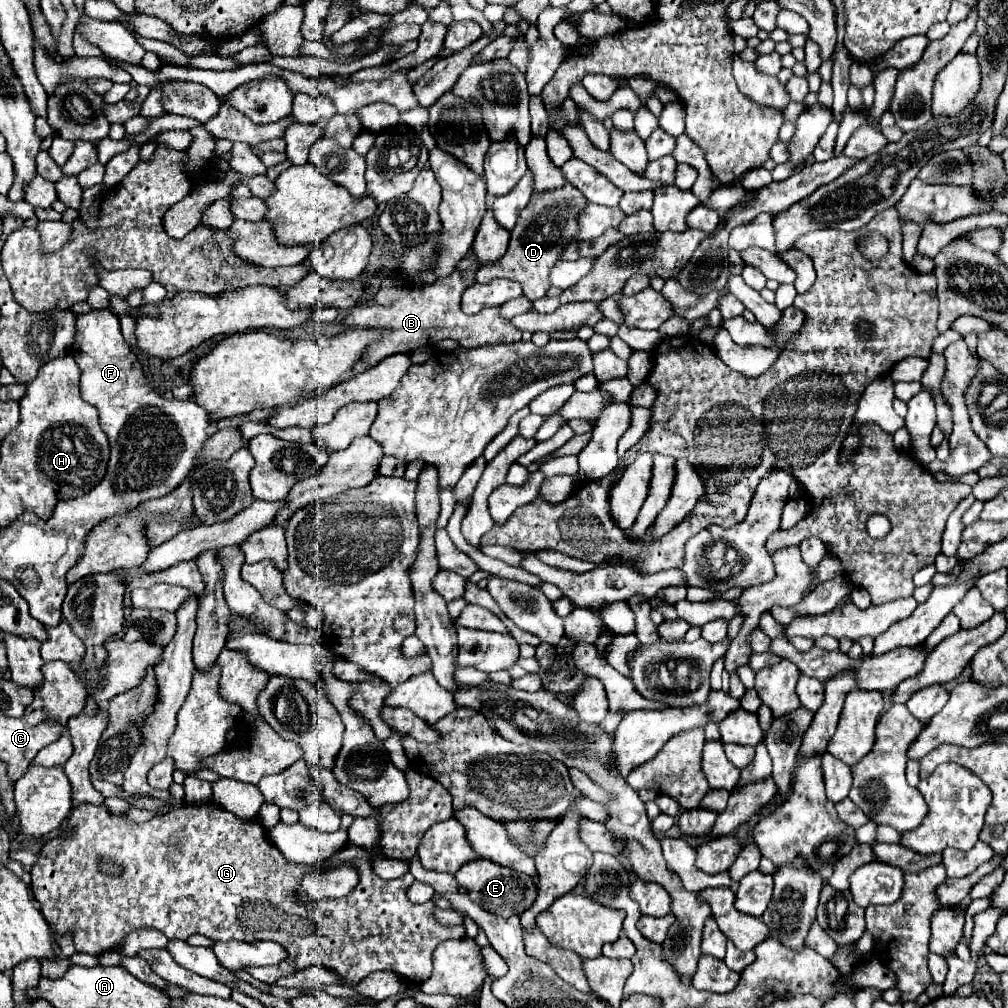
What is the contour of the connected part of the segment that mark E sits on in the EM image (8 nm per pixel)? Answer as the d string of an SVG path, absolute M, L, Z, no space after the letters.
M471 860L471 862L463 864L463 868L459 868L455 878L457 878L459 886L467 888L467 896L471 900L475 900L483 910L493 912L501 918L511 918L513 914L525 912L537 898L535 882L531 876L511 872L509 868L503 868L491 860Z

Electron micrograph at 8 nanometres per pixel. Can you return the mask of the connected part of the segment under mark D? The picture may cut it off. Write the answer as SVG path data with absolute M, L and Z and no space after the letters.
M561 188L555 192L555 196L543 196L543 200L531 200L527 208L521 212L509 240L509 248L499 260L499 264L491 264L491 268L479 268L477 270L477 282L489 284L495 278L509 278L521 284L523 294L529 300L537 300L547 296L549 284L549 270L557 264L559 254L563 248L571 242L571 232L575 232L575 216L579 216L579 208L587 204L583 200L583 194L577 188Z

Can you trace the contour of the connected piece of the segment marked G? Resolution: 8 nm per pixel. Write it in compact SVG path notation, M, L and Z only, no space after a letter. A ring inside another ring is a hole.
M405 768L405 778L407 778L407 784L409 784L409 796L399 802L399 804L385 804L383 808L379 808L379 830L381 830L381 838L377 842L375 848L367 850L367 848L361 848L361 846L355 846L353 842L347 842L345 848L341 848L339 852L335 852L335 858L339 858L339 862L343 860L351 860L355 862L355 866L359 868L359 876L363 876L363 880L359 882L359 888L355 888L355 892L349 892L347 896L343 898L337 898L337 900L327 900L327 902L313 902L313 900L307 900L307 896L299 896L297 888L299 888L299 880L303 874L307 874L307 868L303 864L295 864L295 862L289 862L285 860L285 856L271 844L269 836L267 836L267 830L263 828L261 820L259 818L251 818L251 820L241 820L237 818L235 814L227 812L225 808L221 808L219 804L215 802L205 802L205 804L185 804L185 806L179 806L179 808L171 808L169 812L161 812L157 814L155 818L147 820L147 822L131 822L127 818L127 814L111 814L105 804L101 806L95 806L95 804L81 804L77 806L71 816L69 816L69 824L73 826L73 834L69 838L53 838L49 842L45 842L45 846L41 848L39 852L39 858L31 870L31 890L33 890L33 896L39 904L39 910L43 914L43 918L49 922L51 930L57 934L57 936L63 936L67 932L73 932L73 940L75 940L75 948L77 952L89 952L93 956L99 956L107 950L113 950L115 946L121 944L123 936L129 934L131 930L135 928L157 928L161 930L169 940L187 940L191 934L203 934L207 938L211 938L213 942L231 942L231 940L239 940L239 942L255 942L255 940L273 940L277 944L281 944L283 948L287 948L289 956L285 962L277 964L277 966L263 966L263 968L245 968L255 980L259 982L265 982L265 984L275 984L279 978L283 976L289 976L289 974L295 974L299 970L305 970L313 964L321 964L325 968L329 968L331 972L335 972L341 980L345 980L347 984L359 984L363 978L367 978L371 972L393 972L409 982L423 982L425 978L431 976L431 954L433 950L443 942L443 940L451 940L451 938L463 938L465 936L465 926L443 926L437 922L435 918L435 902L429 900L425 904L413 904L409 898L407 898L407 888L413 884L413 876L411 874L405 874L397 880L381 880L375 872L373 872L373 866L371 862L359 862L359 860L353 860L353 858L371 858L371 854L381 854L385 858L391 858L391 860L409 860L415 852L417 852L417 846L419 846L419 840L423 838L423 830L427 830L431 824L437 824L437 822L443 822L447 818L453 816L453 806L451 806L451 794L435 780L431 780L429 776L413 770L413 768ZM99 860L109 860L109 862L117 862L119 866L123 866L123 874L119 876L107 876L107 874L101 874L97 870L97 862Z

